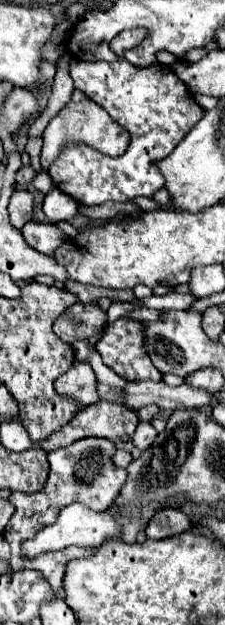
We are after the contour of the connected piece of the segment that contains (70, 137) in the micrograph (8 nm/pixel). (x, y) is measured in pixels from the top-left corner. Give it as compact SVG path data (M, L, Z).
M74 89L70 101L58 111L58 115L48 123L46 131L44 131L44 147L42 147L42 169L46 171L52 163L54 157L58 157L58 151L62 147L66 147L66 143L86 143L90 147L94 147L96 151L110 155L110 157L118 157L126 151L128 147L128 133L110 119L110 115L106 115L106 111L96 105L90 97L86 97L82 91Z

